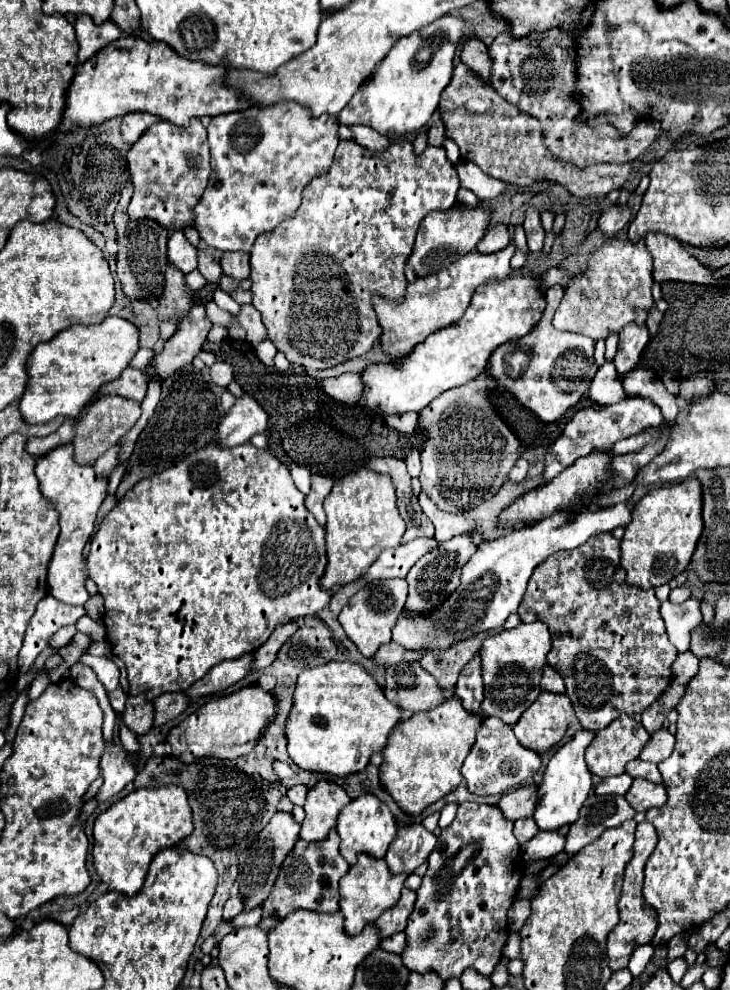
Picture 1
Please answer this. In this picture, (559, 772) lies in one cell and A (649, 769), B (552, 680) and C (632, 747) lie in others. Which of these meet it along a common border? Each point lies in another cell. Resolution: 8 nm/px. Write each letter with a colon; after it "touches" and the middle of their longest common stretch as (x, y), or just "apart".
A: apart
B: apart
C: touches (584, 755)

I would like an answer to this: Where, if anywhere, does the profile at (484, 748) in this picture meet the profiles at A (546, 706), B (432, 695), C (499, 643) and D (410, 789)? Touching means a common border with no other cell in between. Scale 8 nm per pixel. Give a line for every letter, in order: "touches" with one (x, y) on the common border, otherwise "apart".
A: touches (523, 744)
B: apart
C: touches (499, 719)
D: touches (471, 748)

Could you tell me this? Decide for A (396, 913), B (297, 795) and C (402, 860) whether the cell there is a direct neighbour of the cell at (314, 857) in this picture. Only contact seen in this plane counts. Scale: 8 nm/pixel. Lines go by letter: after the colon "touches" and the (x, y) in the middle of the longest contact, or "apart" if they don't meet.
A: apart
B: apart
C: apart

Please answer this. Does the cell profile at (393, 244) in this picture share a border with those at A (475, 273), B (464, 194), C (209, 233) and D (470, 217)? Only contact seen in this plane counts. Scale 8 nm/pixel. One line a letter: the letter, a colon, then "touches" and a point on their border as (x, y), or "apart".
A: touches (387, 299)
B: touches (457, 194)
C: touches (300, 201)
D: touches (420, 225)

